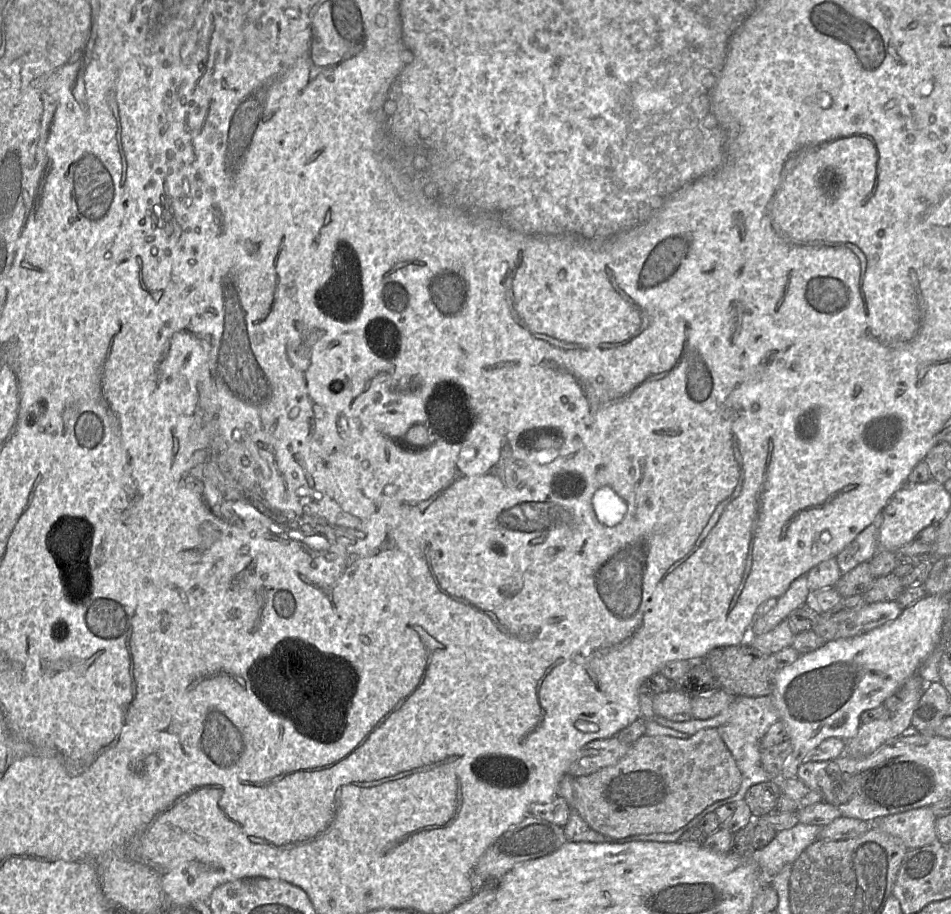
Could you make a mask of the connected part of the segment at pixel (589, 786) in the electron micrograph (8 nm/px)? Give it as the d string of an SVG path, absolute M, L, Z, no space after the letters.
M702 729L684 739L644 734L617 764L574 779L574 807L593 830L612 838L672 833L687 825L708 806L735 795L741 783L741 770L716 729Z

